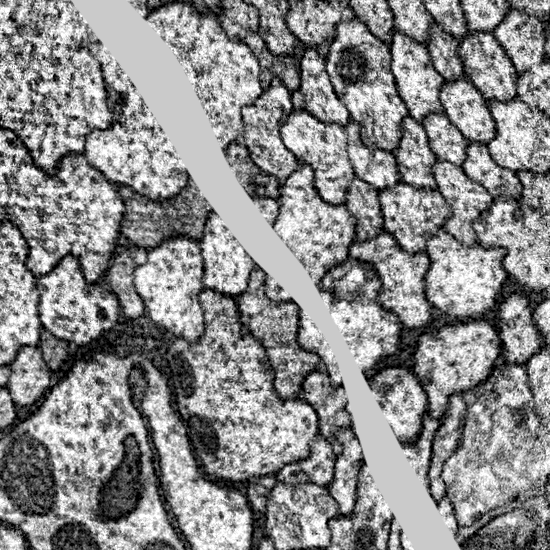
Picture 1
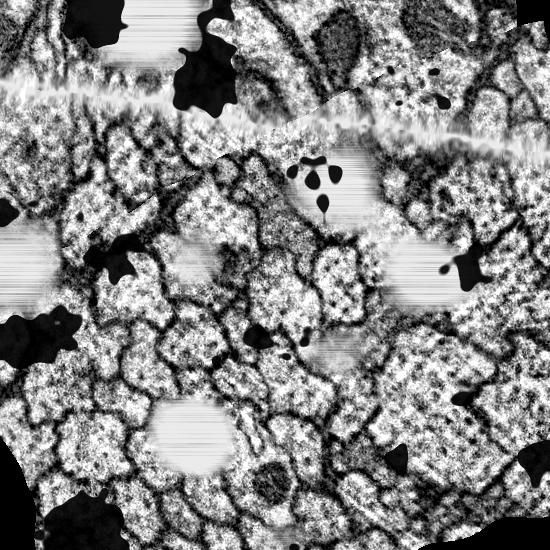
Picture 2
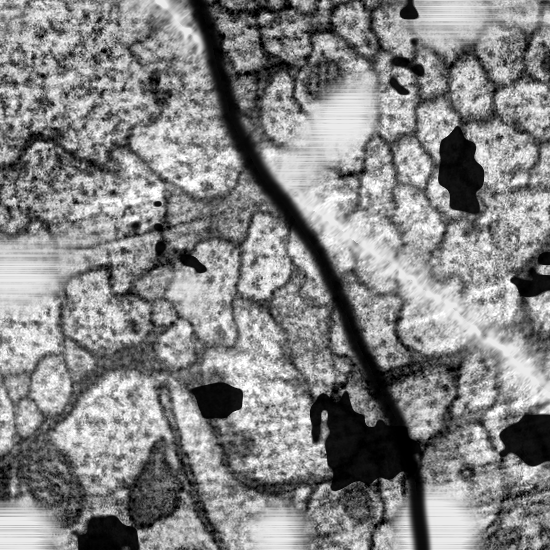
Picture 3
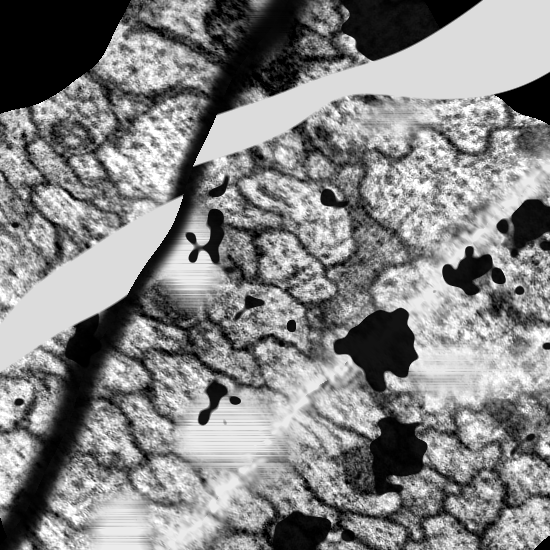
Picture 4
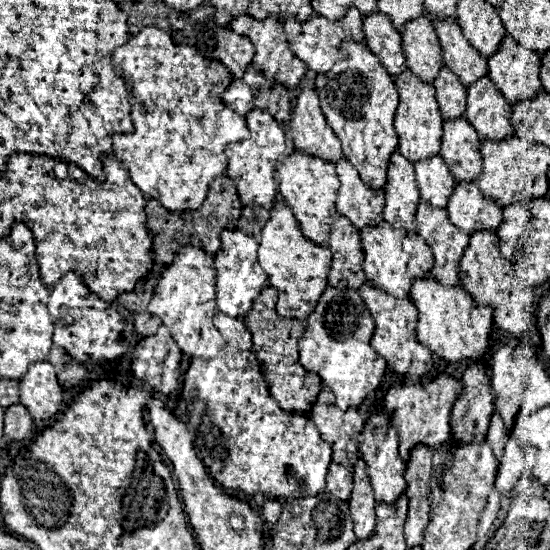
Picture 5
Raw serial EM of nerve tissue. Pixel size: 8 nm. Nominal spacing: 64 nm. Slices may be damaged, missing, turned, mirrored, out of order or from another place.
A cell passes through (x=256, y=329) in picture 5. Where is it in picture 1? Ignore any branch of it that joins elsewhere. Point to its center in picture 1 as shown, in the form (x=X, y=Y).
(x=275, y=323)

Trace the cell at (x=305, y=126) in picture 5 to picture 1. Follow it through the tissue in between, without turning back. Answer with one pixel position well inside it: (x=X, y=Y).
(x=321, y=102)

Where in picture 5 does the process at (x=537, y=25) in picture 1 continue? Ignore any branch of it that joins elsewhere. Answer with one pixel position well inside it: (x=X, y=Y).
(x=515, y=72)

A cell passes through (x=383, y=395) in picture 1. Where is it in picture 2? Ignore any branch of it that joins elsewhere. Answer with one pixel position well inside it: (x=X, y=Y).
(x=130, y=170)

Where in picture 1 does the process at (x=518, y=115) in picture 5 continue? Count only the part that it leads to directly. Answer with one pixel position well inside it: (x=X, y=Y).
(x=549, y=89)

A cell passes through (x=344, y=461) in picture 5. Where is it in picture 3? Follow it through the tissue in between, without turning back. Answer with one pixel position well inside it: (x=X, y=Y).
(x=355, y=396)

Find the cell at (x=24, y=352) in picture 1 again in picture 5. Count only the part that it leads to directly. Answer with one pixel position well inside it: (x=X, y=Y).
(x=41, y=391)

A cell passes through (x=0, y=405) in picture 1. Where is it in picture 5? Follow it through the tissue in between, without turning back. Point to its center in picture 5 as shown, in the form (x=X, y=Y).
(x=19, y=425)

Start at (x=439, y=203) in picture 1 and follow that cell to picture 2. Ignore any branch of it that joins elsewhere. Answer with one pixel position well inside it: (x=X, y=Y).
(x=194, y=338)

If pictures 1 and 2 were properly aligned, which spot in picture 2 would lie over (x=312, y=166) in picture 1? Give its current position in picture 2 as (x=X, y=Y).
(x=301, y=372)

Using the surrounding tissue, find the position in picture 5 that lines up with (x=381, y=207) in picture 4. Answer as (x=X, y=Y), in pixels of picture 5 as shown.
(x=131, y=251)

